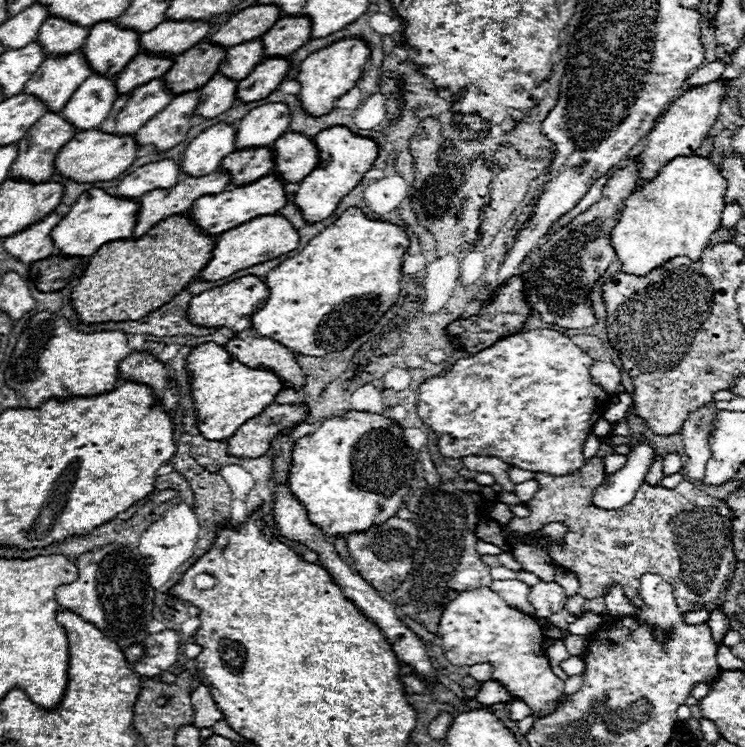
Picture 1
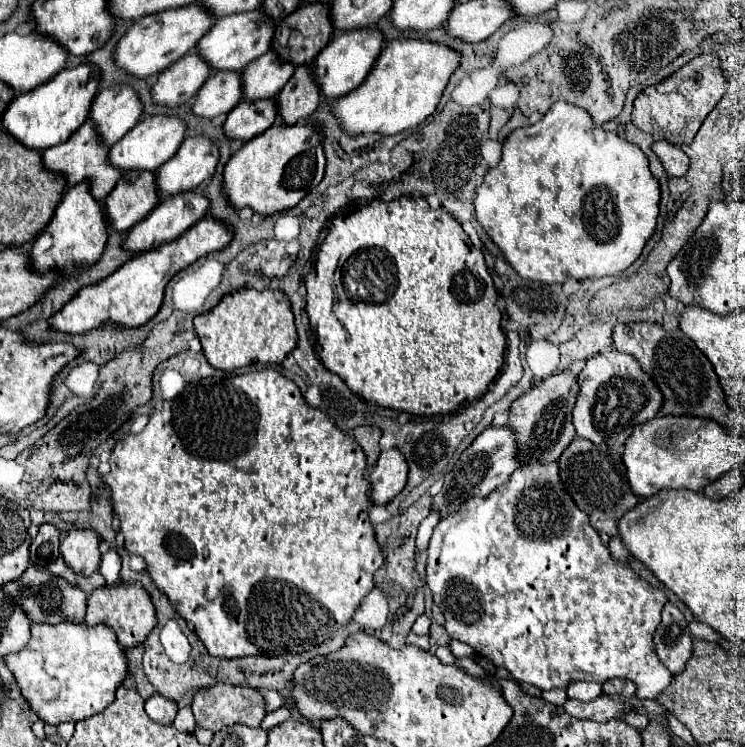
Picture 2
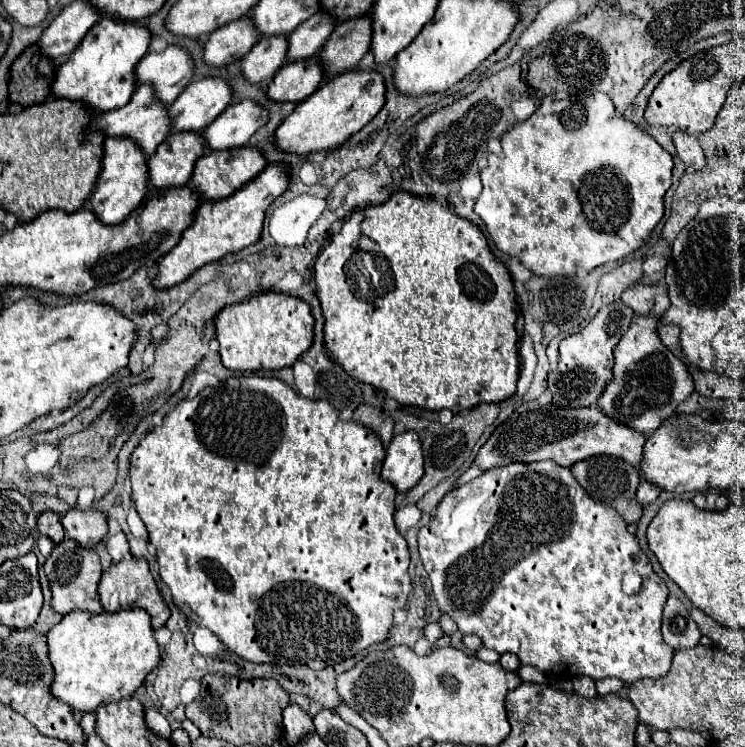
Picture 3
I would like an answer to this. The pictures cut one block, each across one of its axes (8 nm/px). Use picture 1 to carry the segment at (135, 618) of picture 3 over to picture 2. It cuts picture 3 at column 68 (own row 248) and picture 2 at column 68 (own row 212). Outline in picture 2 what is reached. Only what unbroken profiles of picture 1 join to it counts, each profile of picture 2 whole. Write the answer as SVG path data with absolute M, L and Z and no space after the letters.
M32 624L28 646L16 654L8 654L6 664L34 712L54 726L102 712L116 698L116 690L128 674L124 648L106 624Z

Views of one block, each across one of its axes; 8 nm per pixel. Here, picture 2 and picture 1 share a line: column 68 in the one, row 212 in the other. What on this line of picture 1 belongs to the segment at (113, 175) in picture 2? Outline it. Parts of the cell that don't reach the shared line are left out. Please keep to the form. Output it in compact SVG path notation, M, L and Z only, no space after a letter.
M214 172L202 178L184 178L174 188L166 188L162 192L148 192L146 196L140 196L136 200L140 210L132 238L144 236L154 224L170 216L186 214L196 198L224 192L228 182L230 176L226 176L226 172Z

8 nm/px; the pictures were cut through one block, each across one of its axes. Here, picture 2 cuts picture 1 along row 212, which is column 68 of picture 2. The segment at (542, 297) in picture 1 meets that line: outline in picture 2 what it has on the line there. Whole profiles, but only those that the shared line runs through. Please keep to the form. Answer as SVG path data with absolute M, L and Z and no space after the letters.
M28 566L28 570L24 572L24 576L18 582L10 582L8 586L2 586L2 588L12 598L16 598L16 596L20 598L16 602L20 602L20 606L24 606L24 610L28 610L28 618L32 618L32 622L46 622L46 624L58 624L64 620L74 622L74 624L84 622L86 594L78 586L72 586L68 580L52 576L46 568Z

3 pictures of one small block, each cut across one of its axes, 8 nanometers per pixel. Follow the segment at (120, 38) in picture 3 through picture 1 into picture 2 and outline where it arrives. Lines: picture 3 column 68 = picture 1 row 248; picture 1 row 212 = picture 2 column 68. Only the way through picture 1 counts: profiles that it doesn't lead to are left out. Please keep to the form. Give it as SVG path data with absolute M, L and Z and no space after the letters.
M80 62L74 68L64 68L42 86L16 96L12 100L12 106L8 106L4 112L2 126L18 142L34 150L46 150L48 146L66 142L82 126L82 122L86 122L92 100L98 92L98 84L100 68L96 64Z

